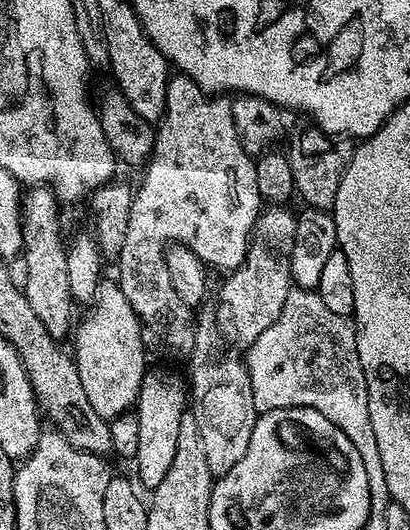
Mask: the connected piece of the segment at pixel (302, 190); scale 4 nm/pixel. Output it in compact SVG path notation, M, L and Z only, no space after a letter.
M307 125L289 132L290 164L292 165L292 181L297 198L303 199L307 208L316 211L330 211L336 201L336 189L340 189L342 175L354 156L355 140L350 137L335 137L319 127Z

